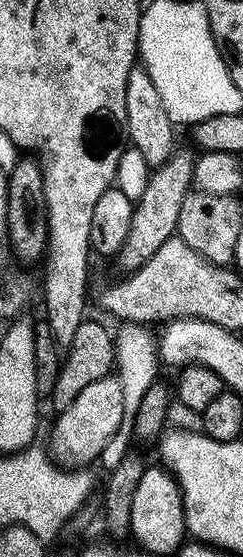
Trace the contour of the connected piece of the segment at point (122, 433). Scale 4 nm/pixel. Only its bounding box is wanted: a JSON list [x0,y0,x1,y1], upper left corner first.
[99,322,161,472]

